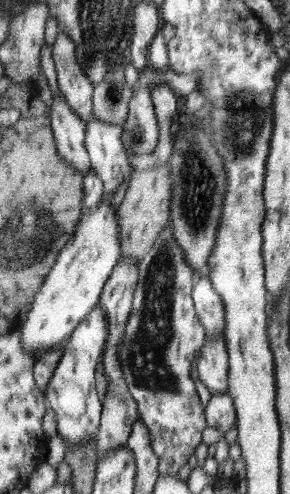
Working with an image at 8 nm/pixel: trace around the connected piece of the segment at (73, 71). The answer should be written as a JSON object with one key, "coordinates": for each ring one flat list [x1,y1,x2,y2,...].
{"coordinates":[[58,29,52,45,52,58,56,67,58,88,63,92,68,106,88,124,93,117,94,85,91,85,87,72,76,60,75,42,63,30]]}

